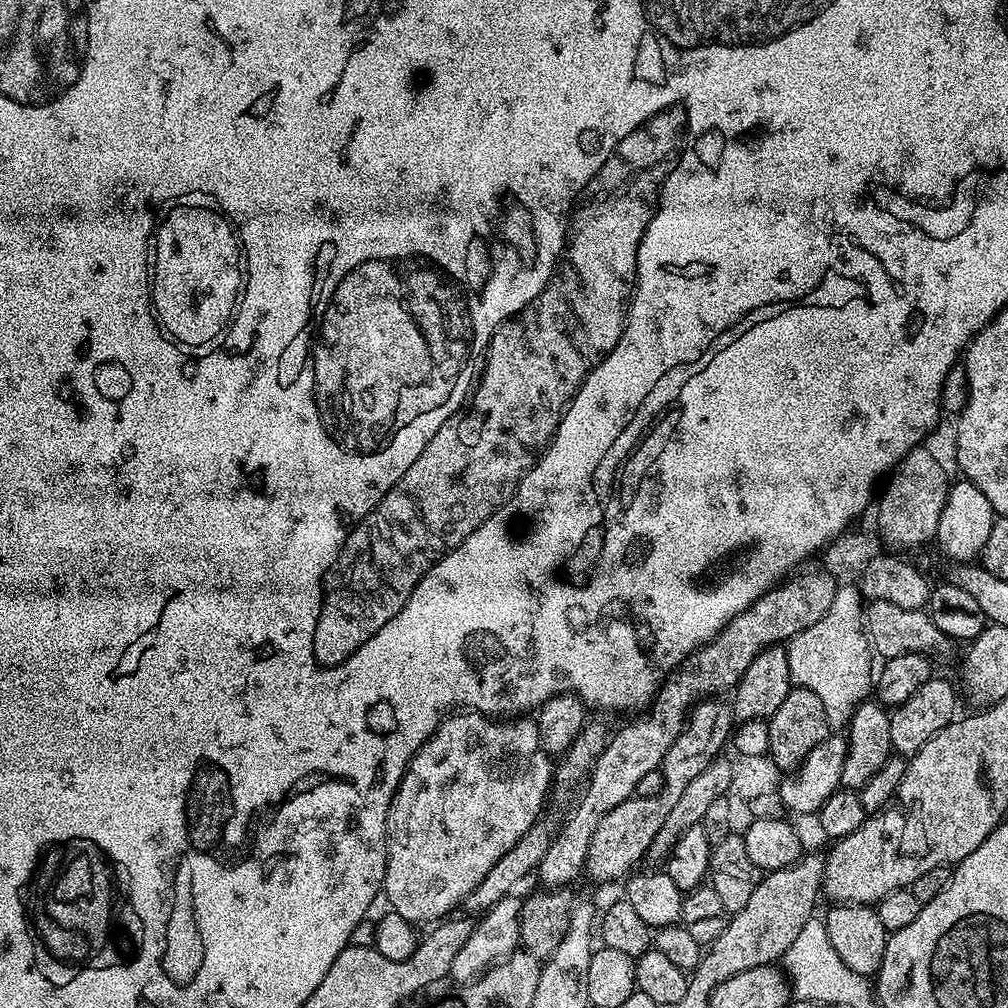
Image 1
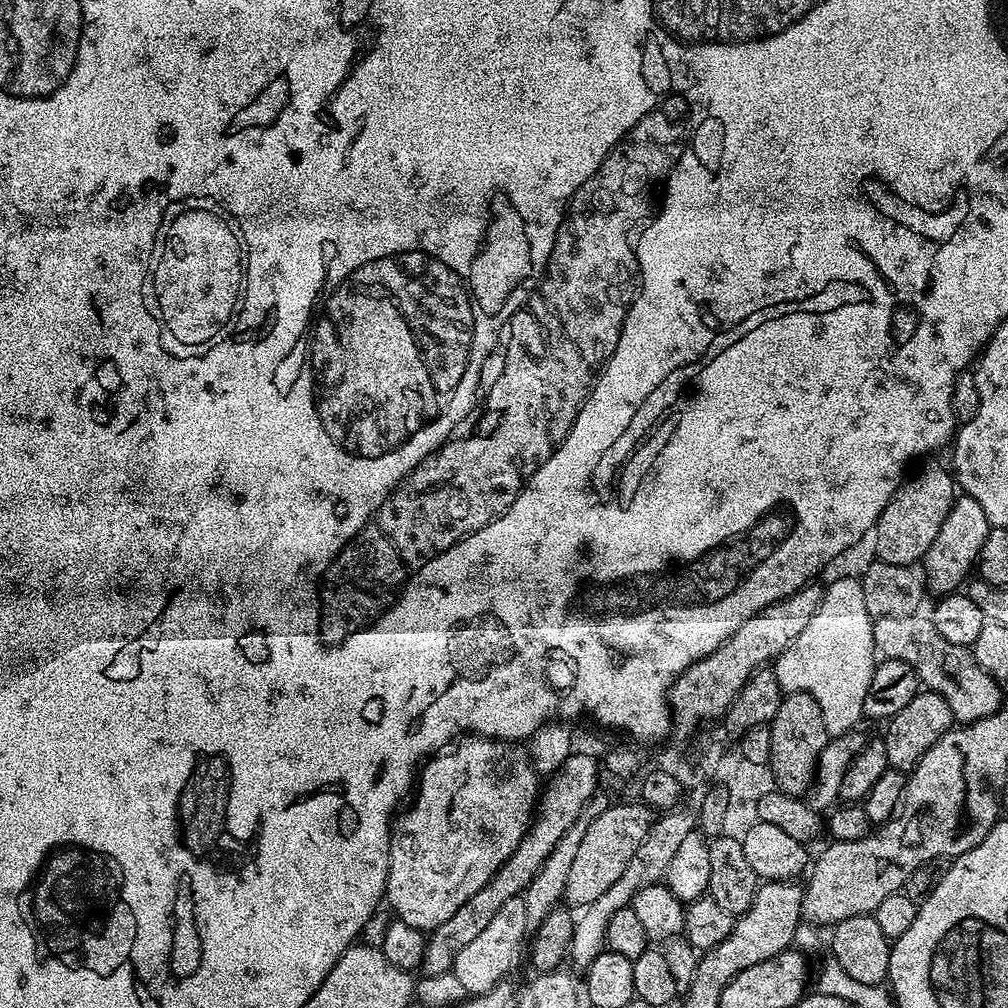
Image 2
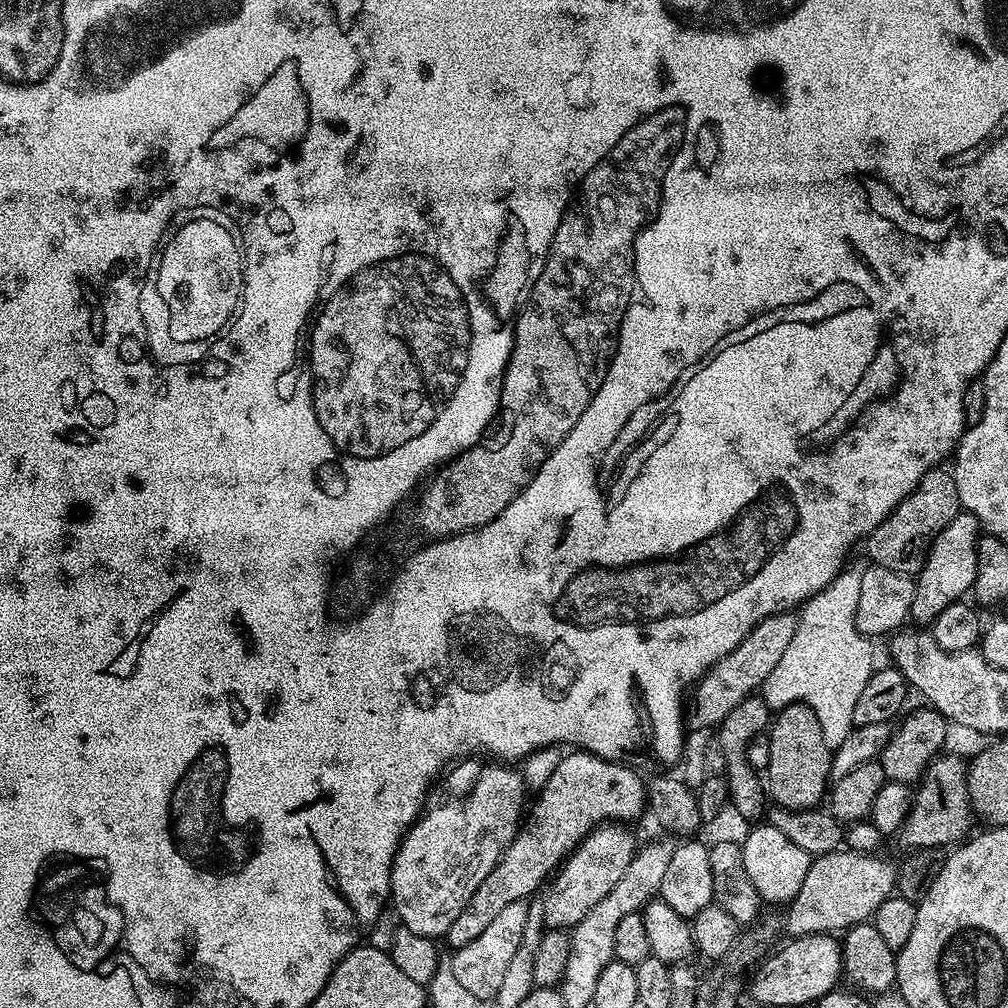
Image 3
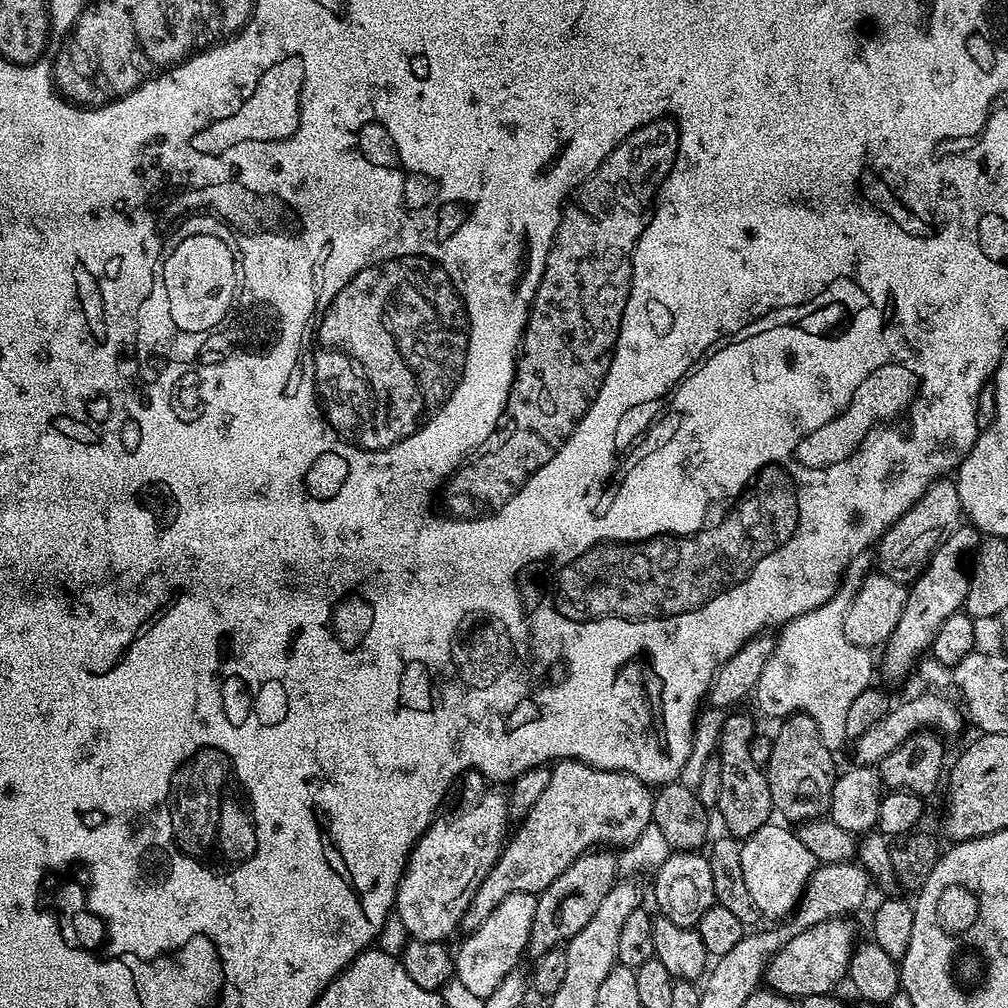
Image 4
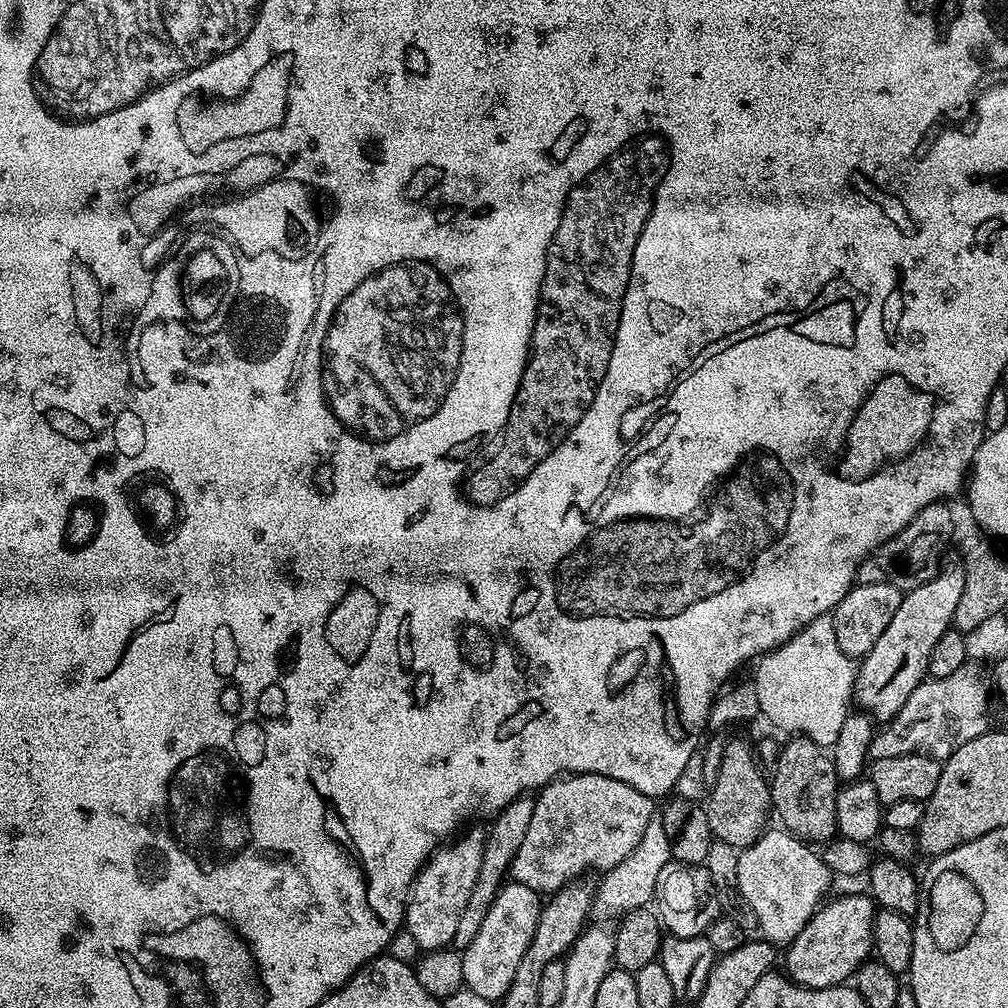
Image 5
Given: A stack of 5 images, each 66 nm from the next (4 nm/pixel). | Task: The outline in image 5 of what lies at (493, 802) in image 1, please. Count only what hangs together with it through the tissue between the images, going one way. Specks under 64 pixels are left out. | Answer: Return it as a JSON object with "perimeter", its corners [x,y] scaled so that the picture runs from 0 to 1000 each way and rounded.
{"perimeter":[[[463,825],[459,826],[460,833],[452,831],[434,840],[425,856],[413,868],[413,874],[406,884],[400,920],[411,927],[411,935],[415,935],[421,944],[431,944],[448,937],[450,923],[454,923],[454,915],[458,911],[458,903],[462,903],[462,895],[466,895],[466,883],[470,883],[470,875],[474,875],[474,863],[478,863],[481,826]]]}

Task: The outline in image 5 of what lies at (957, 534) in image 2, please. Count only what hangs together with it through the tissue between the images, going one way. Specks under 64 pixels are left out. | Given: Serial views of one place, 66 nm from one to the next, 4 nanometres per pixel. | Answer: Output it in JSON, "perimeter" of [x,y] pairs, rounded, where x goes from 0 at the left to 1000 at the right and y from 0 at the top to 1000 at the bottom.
{"perimeter":[[[938,555],[933,566],[923,577],[915,577],[907,585],[896,588],[893,600],[883,613],[883,621],[875,625],[875,633],[855,652],[849,664],[848,686],[851,688],[852,701],[857,703],[869,716],[886,714],[899,700],[899,692],[921,671],[923,648],[931,633],[945,622],[946,605],[954,594],[954,581],[958,581],[955,555]]]}

